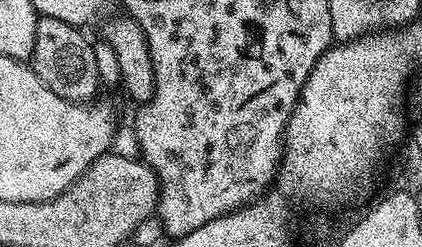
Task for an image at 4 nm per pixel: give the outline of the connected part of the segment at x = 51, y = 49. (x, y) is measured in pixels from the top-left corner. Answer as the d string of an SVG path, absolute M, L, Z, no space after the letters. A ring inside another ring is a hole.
M39 17L36 23L36 43L32 68L40 83L48 91L56 91L60 99L90 103L99 96L100 82L96 71L96 55L91 38L86 38L81 28L64 23L64 19Z

